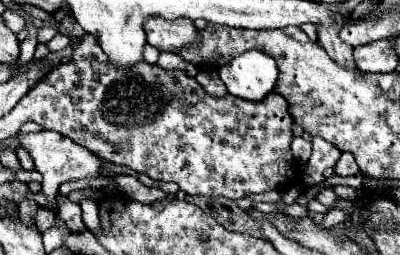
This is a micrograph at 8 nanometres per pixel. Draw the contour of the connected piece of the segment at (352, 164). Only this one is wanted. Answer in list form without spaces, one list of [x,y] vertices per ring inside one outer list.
[[[349,152],[341,154],[341,158],[335,164],[335,174],[337,176],[355,176],[355,174],[359,174],[359,168],[357,168],[357,162],[355,162],[353,154],[349,154]]]

